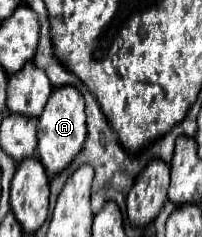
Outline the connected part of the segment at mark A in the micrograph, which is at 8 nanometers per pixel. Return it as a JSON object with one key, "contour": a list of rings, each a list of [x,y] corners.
{"contour":[[[57,87],[53,89],[43,115],[39,117],[39,127],[37,127],[37,153],[41,163],[45,165],[49,177],[61,173],[63,169],[69,167],[69,163],[75,159],[75,155],[83,149],[87,129],[85,129],[85,105],[81,93],[73,87]]]}

